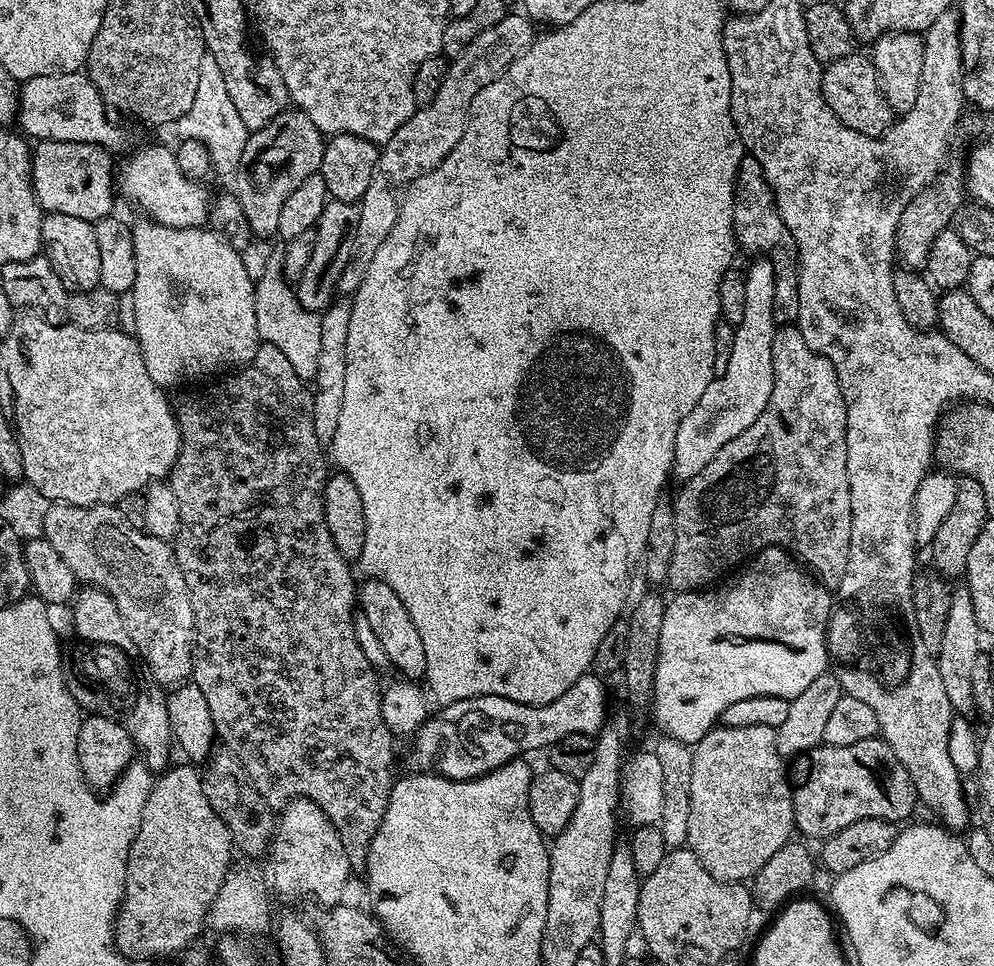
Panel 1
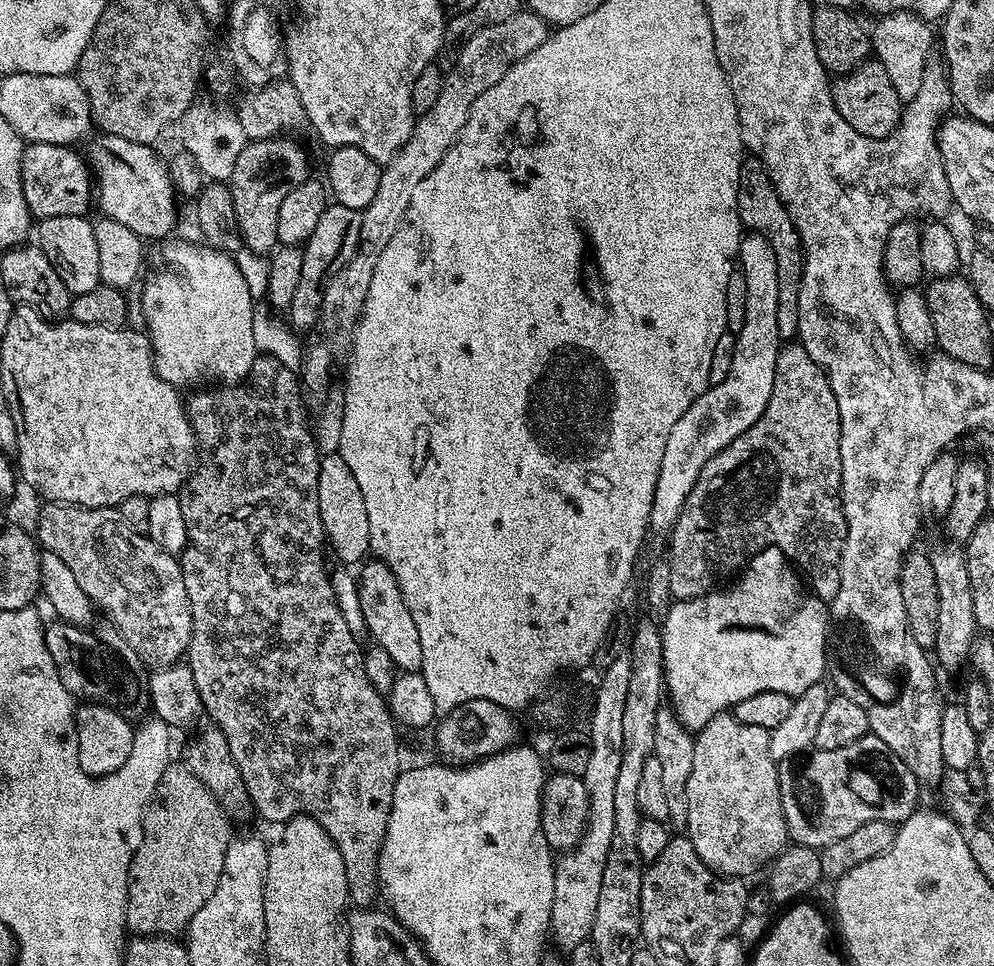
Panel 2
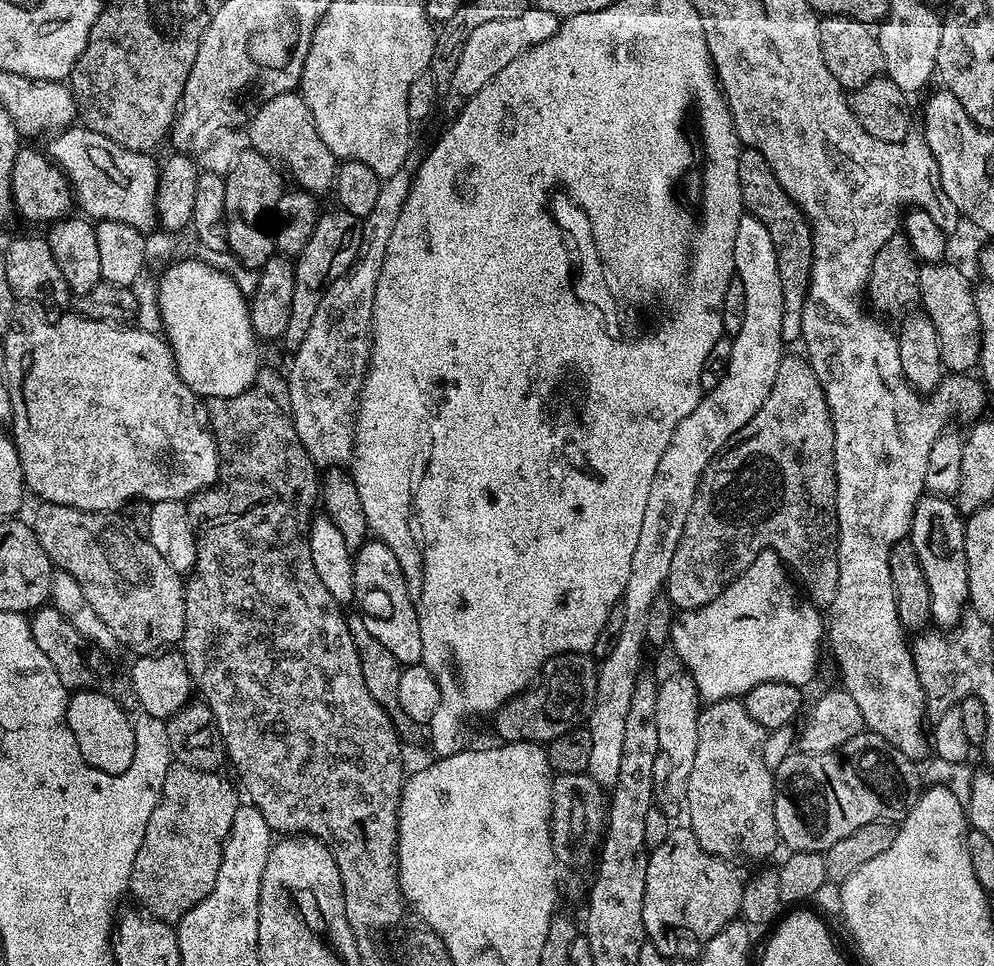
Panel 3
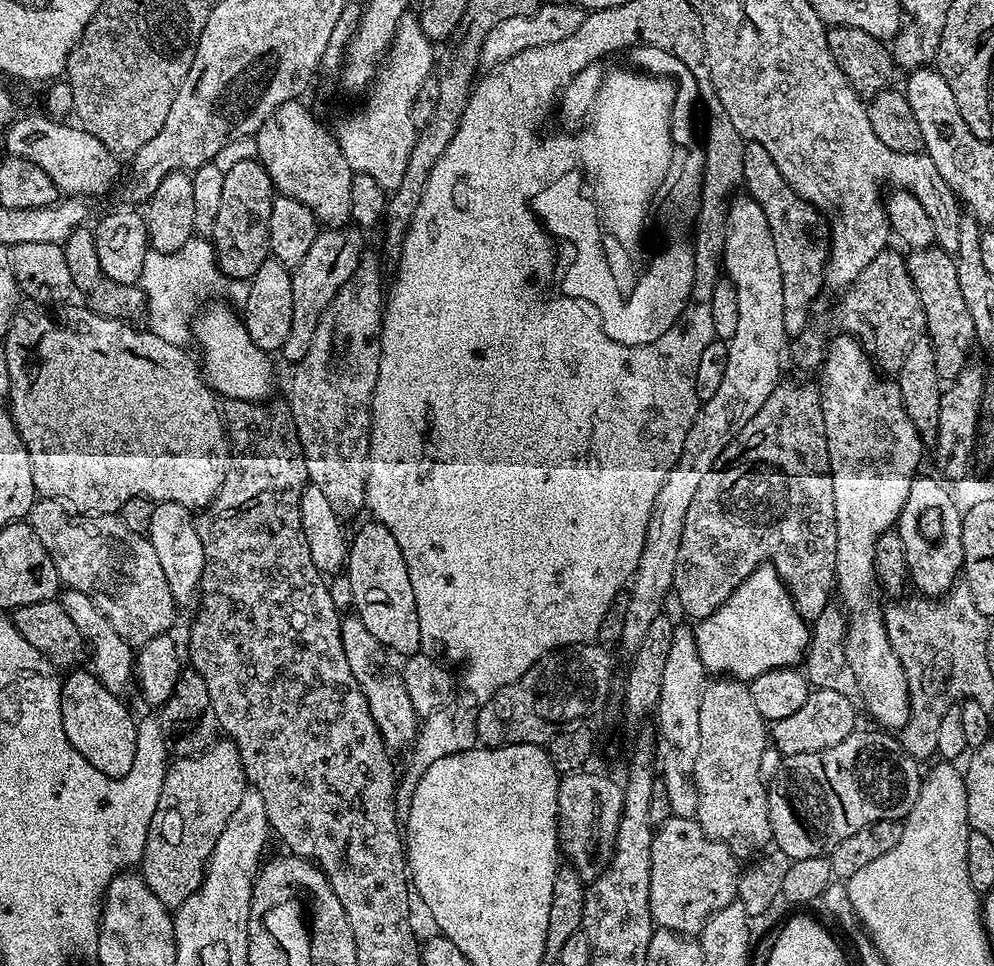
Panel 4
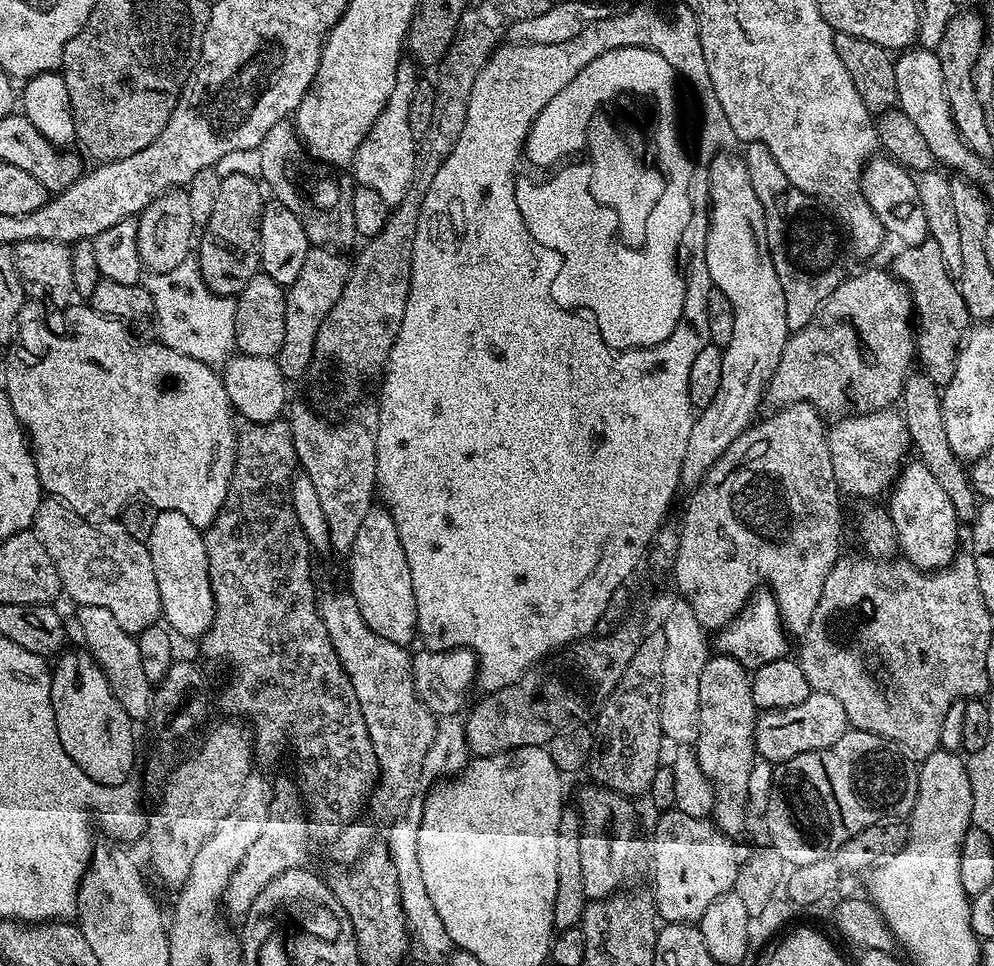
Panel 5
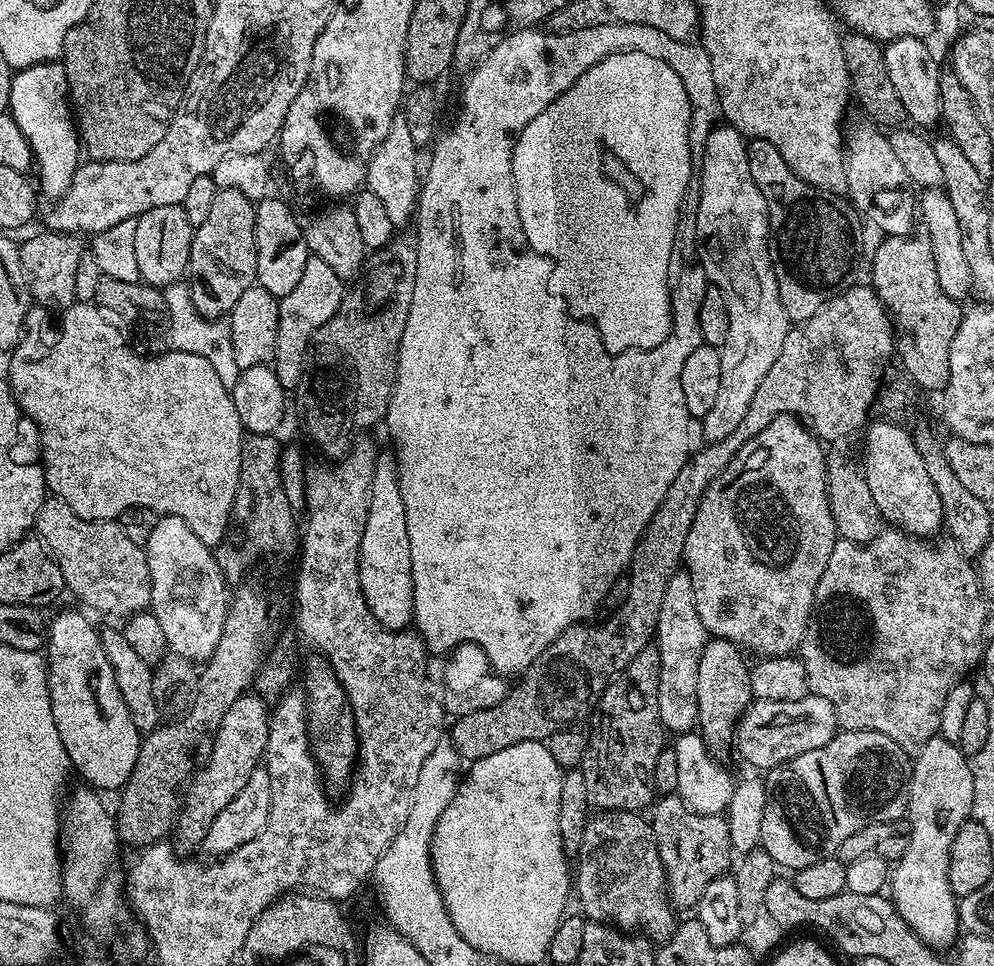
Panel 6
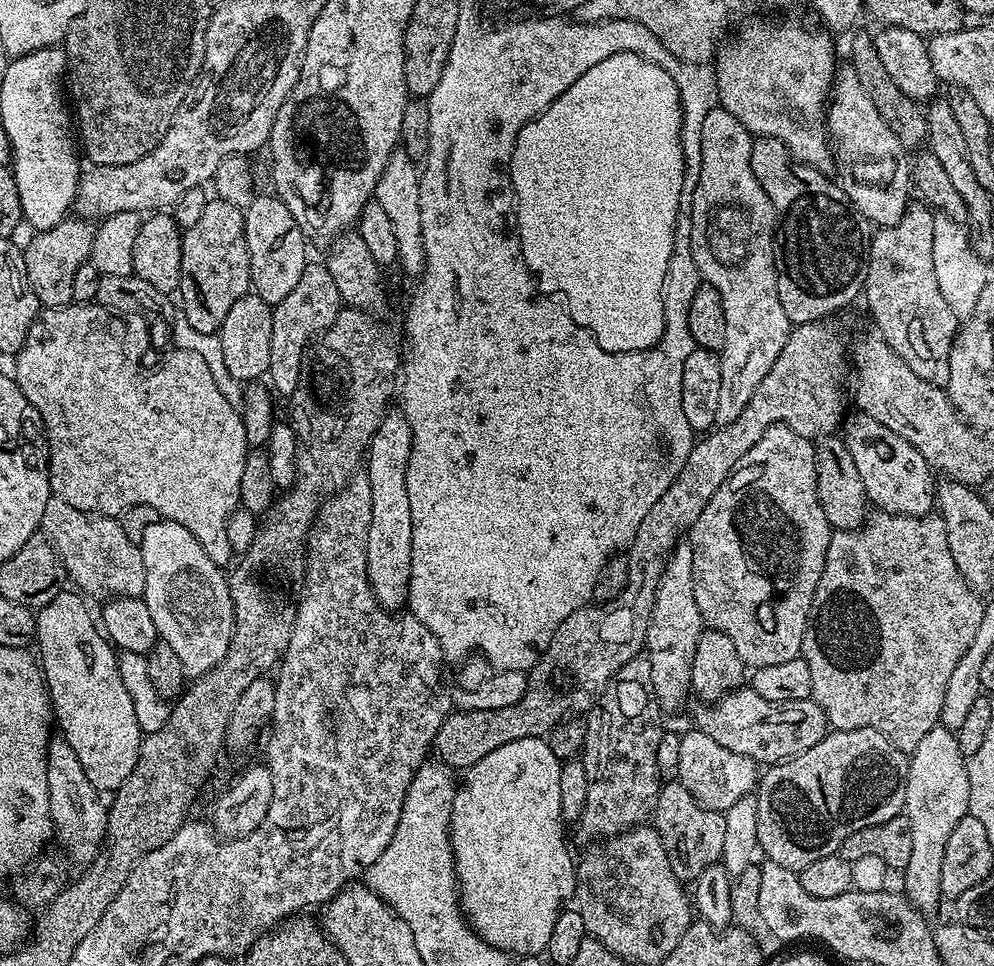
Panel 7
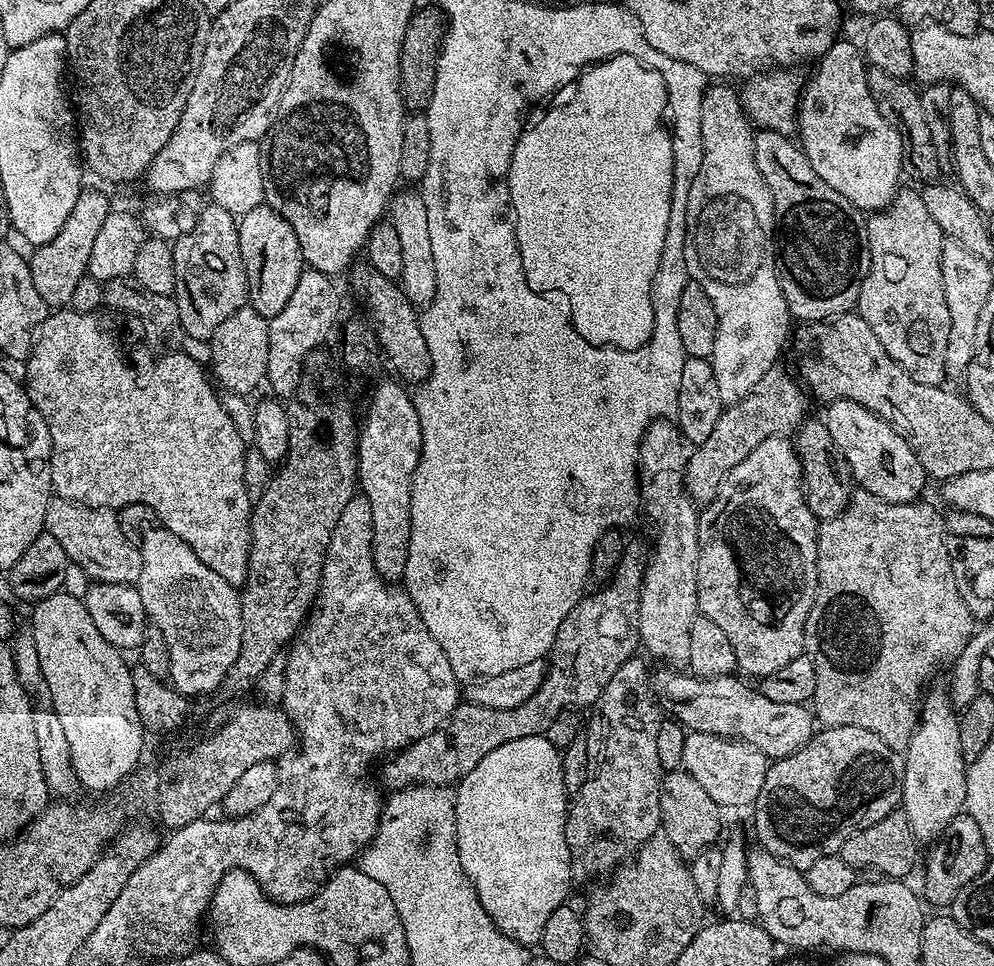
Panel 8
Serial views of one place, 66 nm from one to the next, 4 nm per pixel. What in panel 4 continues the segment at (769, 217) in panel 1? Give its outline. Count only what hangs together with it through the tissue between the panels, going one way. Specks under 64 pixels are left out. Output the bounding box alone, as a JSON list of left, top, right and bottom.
[740,140,830,338]

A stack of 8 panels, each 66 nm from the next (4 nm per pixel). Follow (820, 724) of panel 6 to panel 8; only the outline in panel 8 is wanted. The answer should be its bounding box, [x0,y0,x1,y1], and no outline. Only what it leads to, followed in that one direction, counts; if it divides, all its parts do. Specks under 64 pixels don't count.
[651,666,814,761]

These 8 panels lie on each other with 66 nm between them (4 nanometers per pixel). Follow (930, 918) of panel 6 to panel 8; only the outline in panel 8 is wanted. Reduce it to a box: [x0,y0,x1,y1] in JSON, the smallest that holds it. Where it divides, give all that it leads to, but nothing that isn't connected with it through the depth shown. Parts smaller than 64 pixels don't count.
[902,691,966,842]

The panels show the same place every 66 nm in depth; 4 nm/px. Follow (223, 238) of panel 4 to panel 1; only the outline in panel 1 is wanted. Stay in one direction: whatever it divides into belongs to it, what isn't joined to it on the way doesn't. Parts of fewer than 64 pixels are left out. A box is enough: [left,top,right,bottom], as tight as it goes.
[234,110,325,238]

